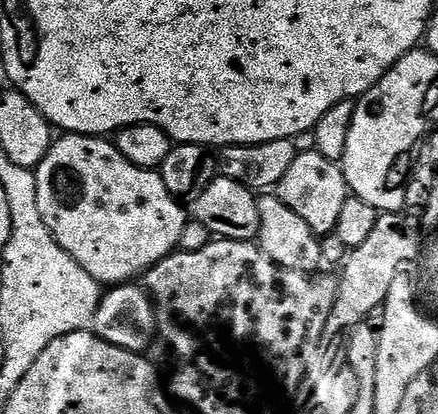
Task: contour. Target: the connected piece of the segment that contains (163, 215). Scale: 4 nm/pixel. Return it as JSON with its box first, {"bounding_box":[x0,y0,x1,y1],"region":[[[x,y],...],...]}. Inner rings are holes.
{"bounding_box":[35,133,187,285],"region":[[[65,133],[50,147],[47,157],[35,168],[39,213],[47,229],[95,281],[102,285],[125,285],[144,276],[163,257],[178,250],[187,222],[187,211],[163,185],[160,170],[131,165],[108,138]]]}

